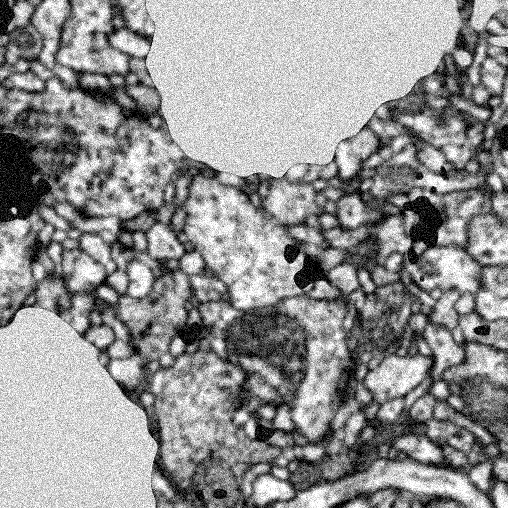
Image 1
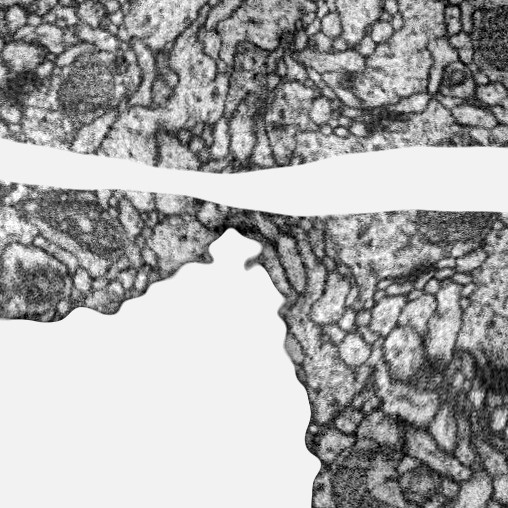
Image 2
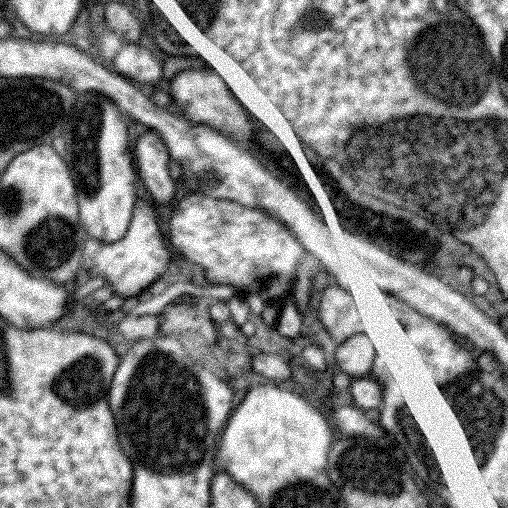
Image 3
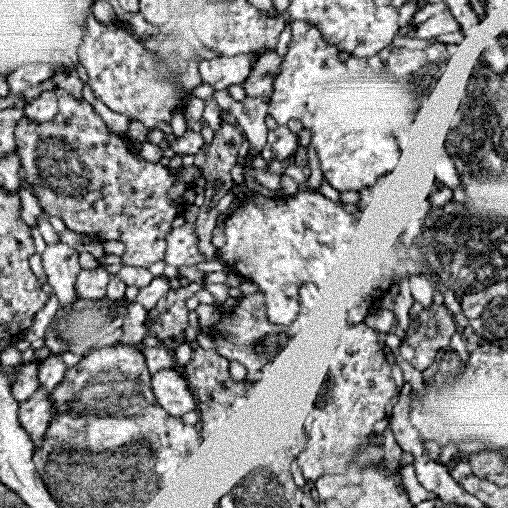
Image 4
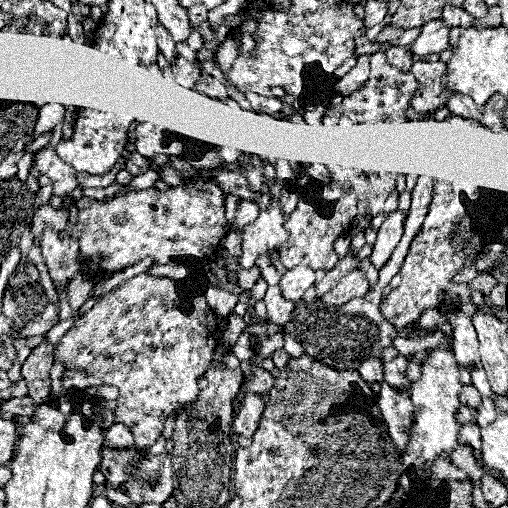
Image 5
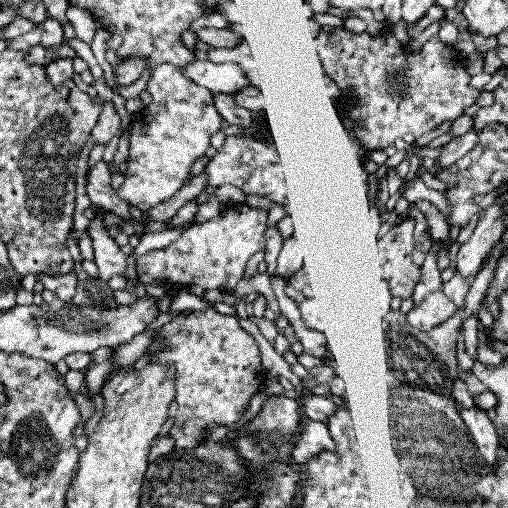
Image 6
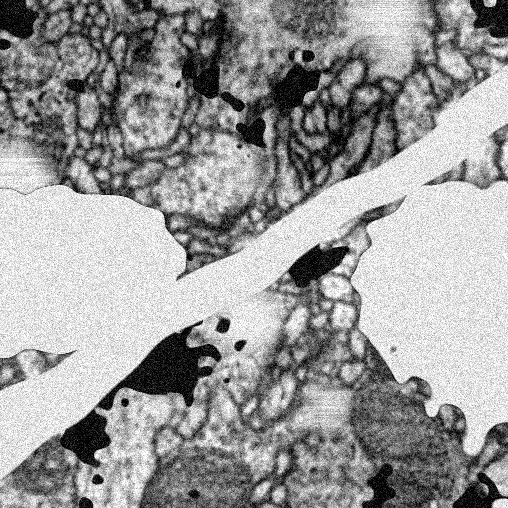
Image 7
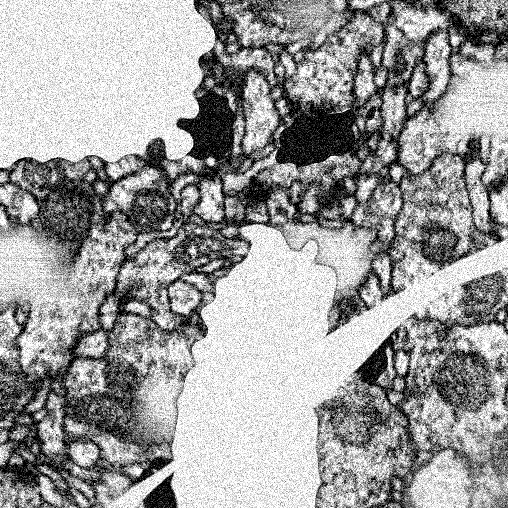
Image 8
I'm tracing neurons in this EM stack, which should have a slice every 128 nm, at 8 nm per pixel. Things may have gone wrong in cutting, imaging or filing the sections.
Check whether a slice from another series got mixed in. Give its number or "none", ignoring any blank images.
3

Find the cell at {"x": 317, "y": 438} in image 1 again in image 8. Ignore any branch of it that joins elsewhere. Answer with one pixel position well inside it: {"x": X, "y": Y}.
{"x": 147, "y": 275}

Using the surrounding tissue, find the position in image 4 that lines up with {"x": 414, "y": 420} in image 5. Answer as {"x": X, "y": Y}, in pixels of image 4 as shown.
{"x": 19, "y": 404}

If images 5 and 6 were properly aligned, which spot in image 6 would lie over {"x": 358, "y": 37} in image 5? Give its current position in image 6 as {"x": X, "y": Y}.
{"x": 482, "y": 103}

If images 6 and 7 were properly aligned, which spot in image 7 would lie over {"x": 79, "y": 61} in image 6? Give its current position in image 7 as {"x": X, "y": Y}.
{"x": 85, "y": 8}

